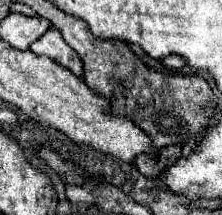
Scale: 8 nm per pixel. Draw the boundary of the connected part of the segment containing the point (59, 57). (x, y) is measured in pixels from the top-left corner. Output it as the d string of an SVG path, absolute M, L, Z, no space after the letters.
M50 28L44 36L40 36L32 46L30 50L34 54L42 54L42 56L48 56L52 58L56 64L62 64L64 68L72 70L76 76L84 76L84 66L82 66L82 60L80 56L76 54L74 48L70 48L62 34L56 30L56 28Z

